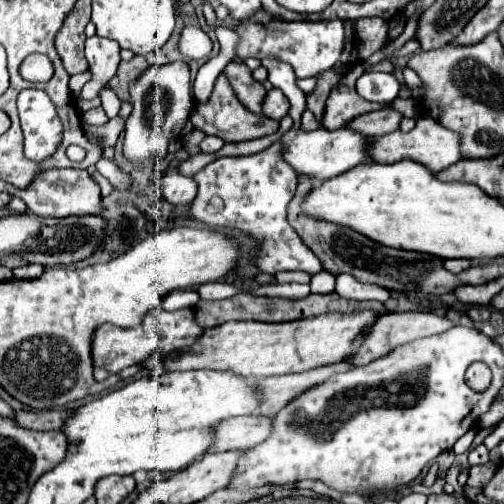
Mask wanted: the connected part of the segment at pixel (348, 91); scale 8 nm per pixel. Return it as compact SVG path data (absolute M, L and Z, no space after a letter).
M374 53L370 59L366 59L362 65L356 65L348 75L344 75L340 79L340 83L332 89L328 101L326 101L326 113L322 117L322 125L328 131L336 131L346 127L352 119L360 117L362 113L370 113L370 111L378 111L386 105L382 103L372 103L362 99L356 93L356 79L362 75L362 69L366 69L368 65L374 65L382 61L382 53Z

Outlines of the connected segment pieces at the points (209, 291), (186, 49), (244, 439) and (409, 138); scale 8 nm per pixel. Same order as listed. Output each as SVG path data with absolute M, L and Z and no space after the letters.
M204 283L198 287L198 295L200 299L230 299L234 295L242 293L240 289L236 289L233 284L228 283Z
M192 25L184 27L178 43L178 49L184 59L190 61L206 58L210 55L212 48L211 39L200 27L192 27Z
M262 415L234 417L218 425L218 435L212 451L252 449L264 443L270 433L272 433L272 419L268 417L262 417Z
M420 117L416 121L416 127L408 133L404 131L394 131L382 137L374 137L378 145L374 145L374 161L378 163L398 163L402 159L412 159L422 165L426 165L432 173L440 173L454 165L458 159L462 159L460 153L460 135L442 127L440 123L432 121L430 117Z

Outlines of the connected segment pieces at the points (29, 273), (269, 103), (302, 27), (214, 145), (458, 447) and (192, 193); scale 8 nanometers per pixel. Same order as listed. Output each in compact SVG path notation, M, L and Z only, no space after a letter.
M24 265L24 267L14 269L16 279L36 279L42 275L42 271L44 271L42 265Z
M270 89L266 93L264 105L262 105L262 111L264 111L266 117L270 117L274 121L280 121L284 115L288 115L288 109L290 109L290 103L280 89Z
M260 9L252 17L252 21L240 23L236 31L242 37L238 45L240 59L250 57L250 51L252 51L252 57L256 59L274 55L290 63L298 79L316 77L318 73L332 69L344 51L344 23L342 21L274 21L272 17L266 17L266 11Z
M206 137L202 143L200 143L200 149L202 153L216 153L224 147L224 141L218 139L218 137Z
M470 429L468 432L466 432L464 436L458 439L456 443L453 445L452 450L454 451L454 453L458 455L466 452L470 448L475 435L475 429Z
M174 165L164 167L162 177L160 177L160 187L162 187L164 199L172 205L192 203L196 197L196 181L192 177L178 173Z

